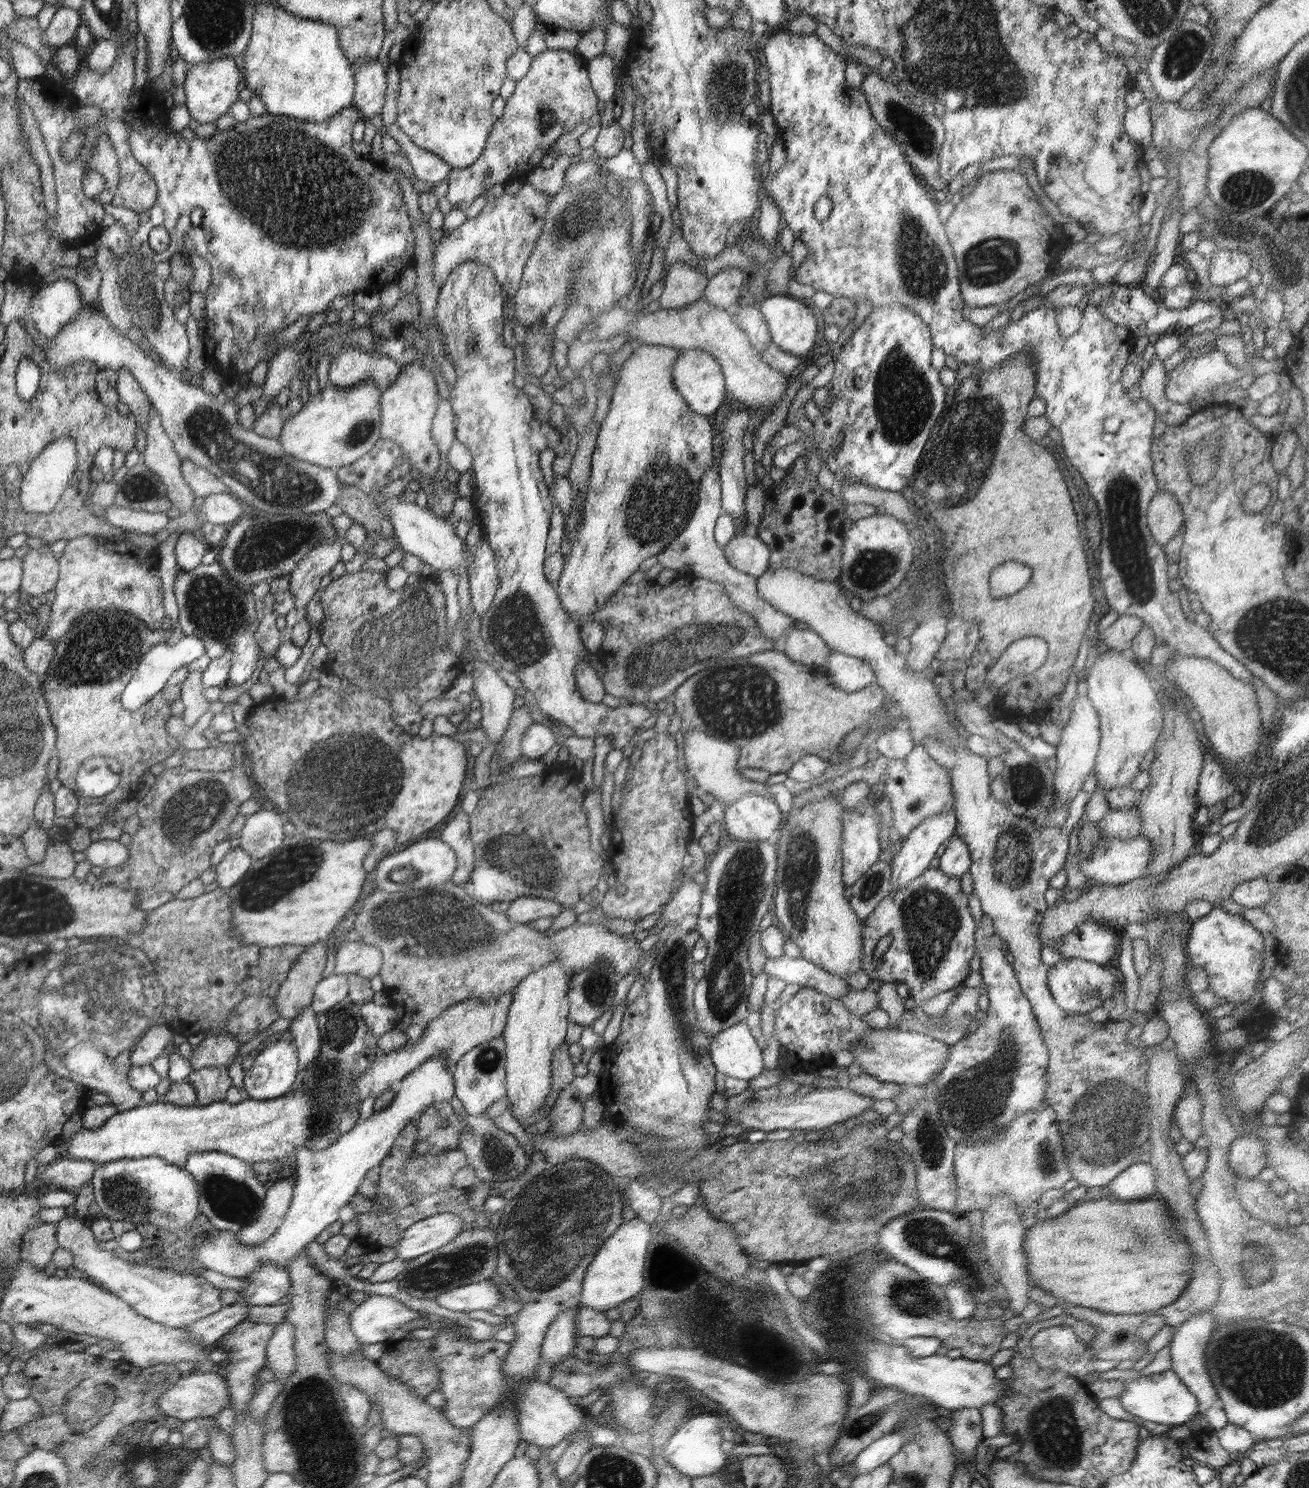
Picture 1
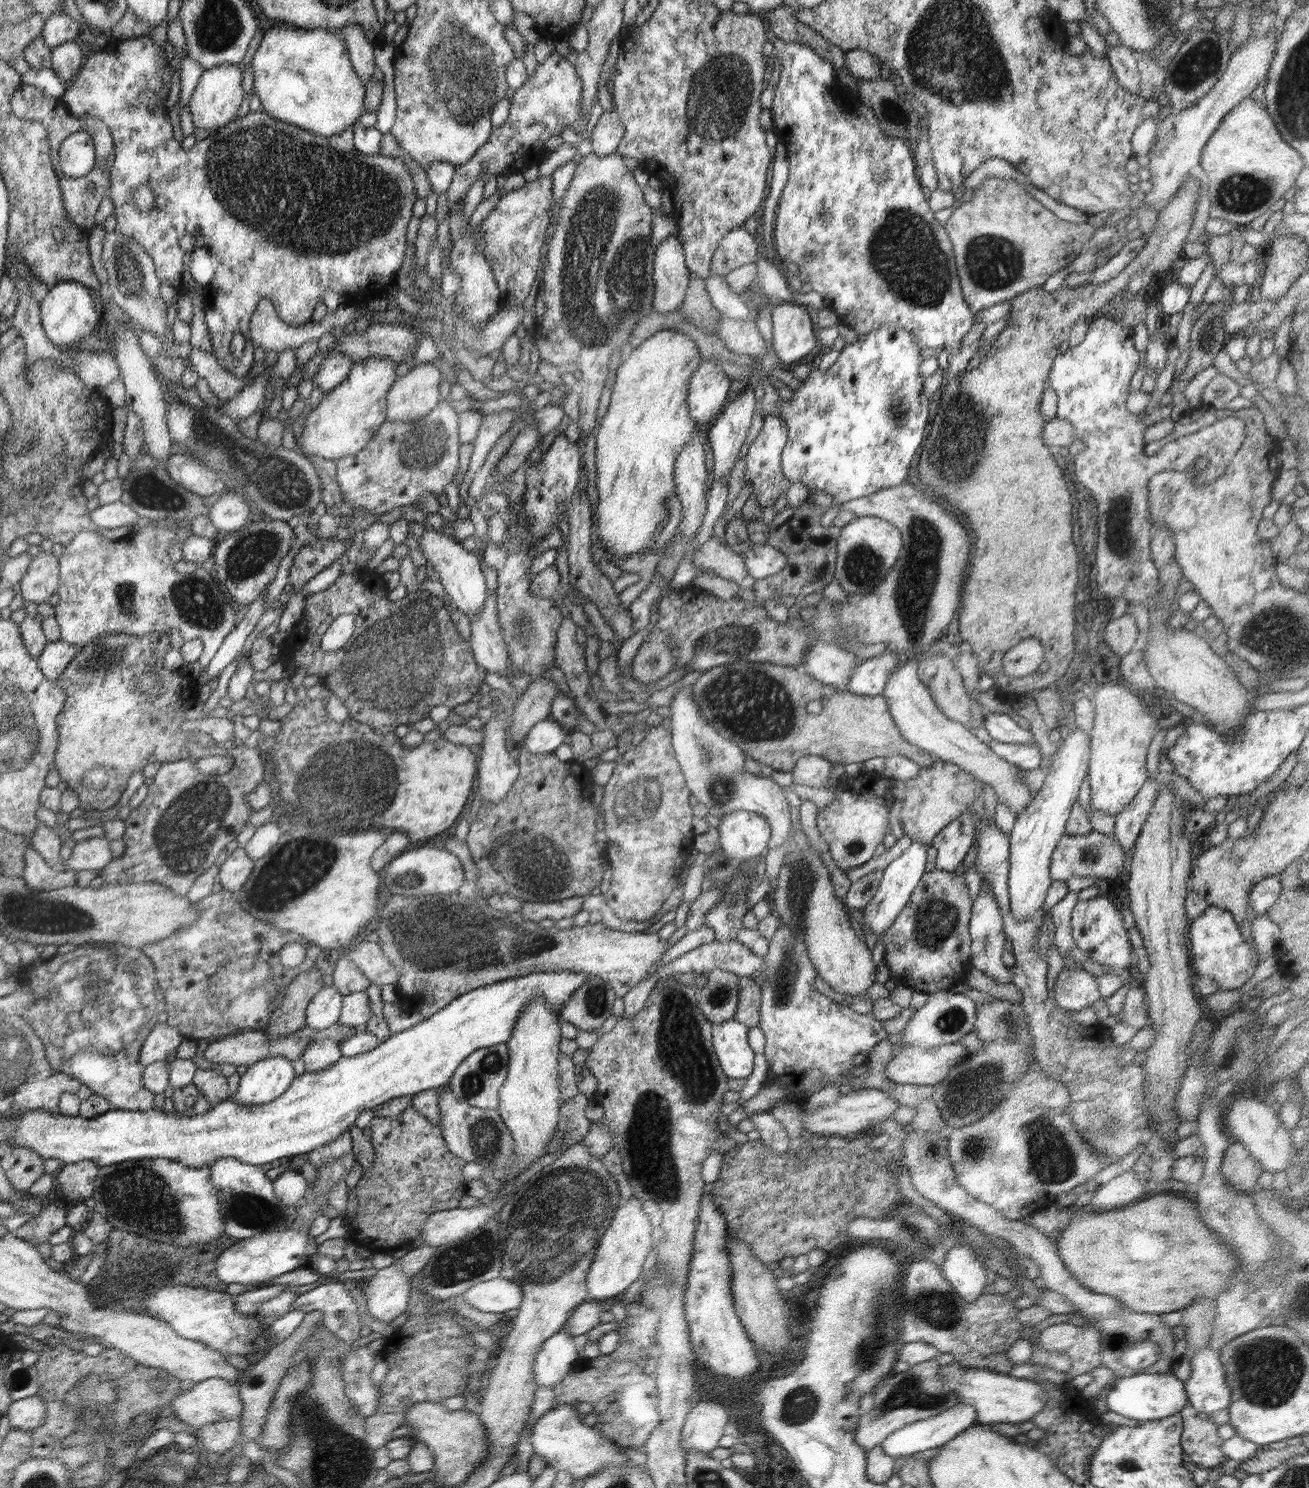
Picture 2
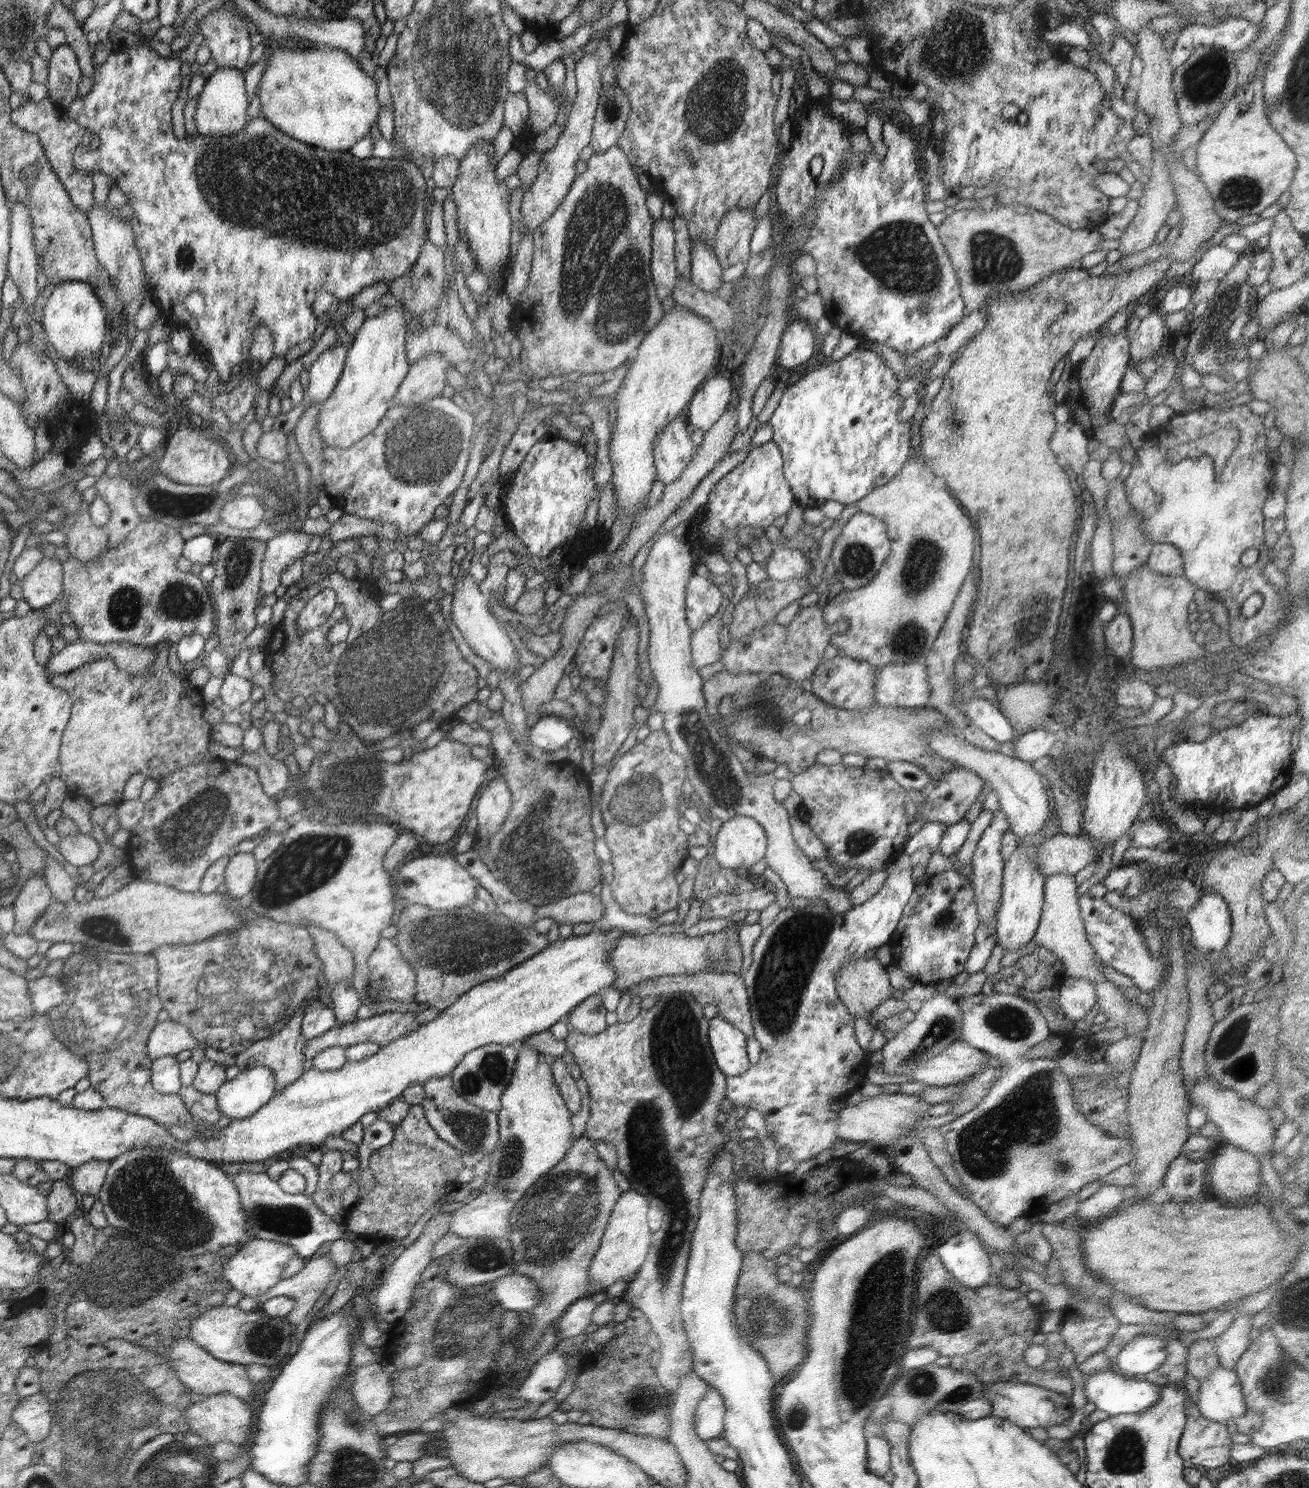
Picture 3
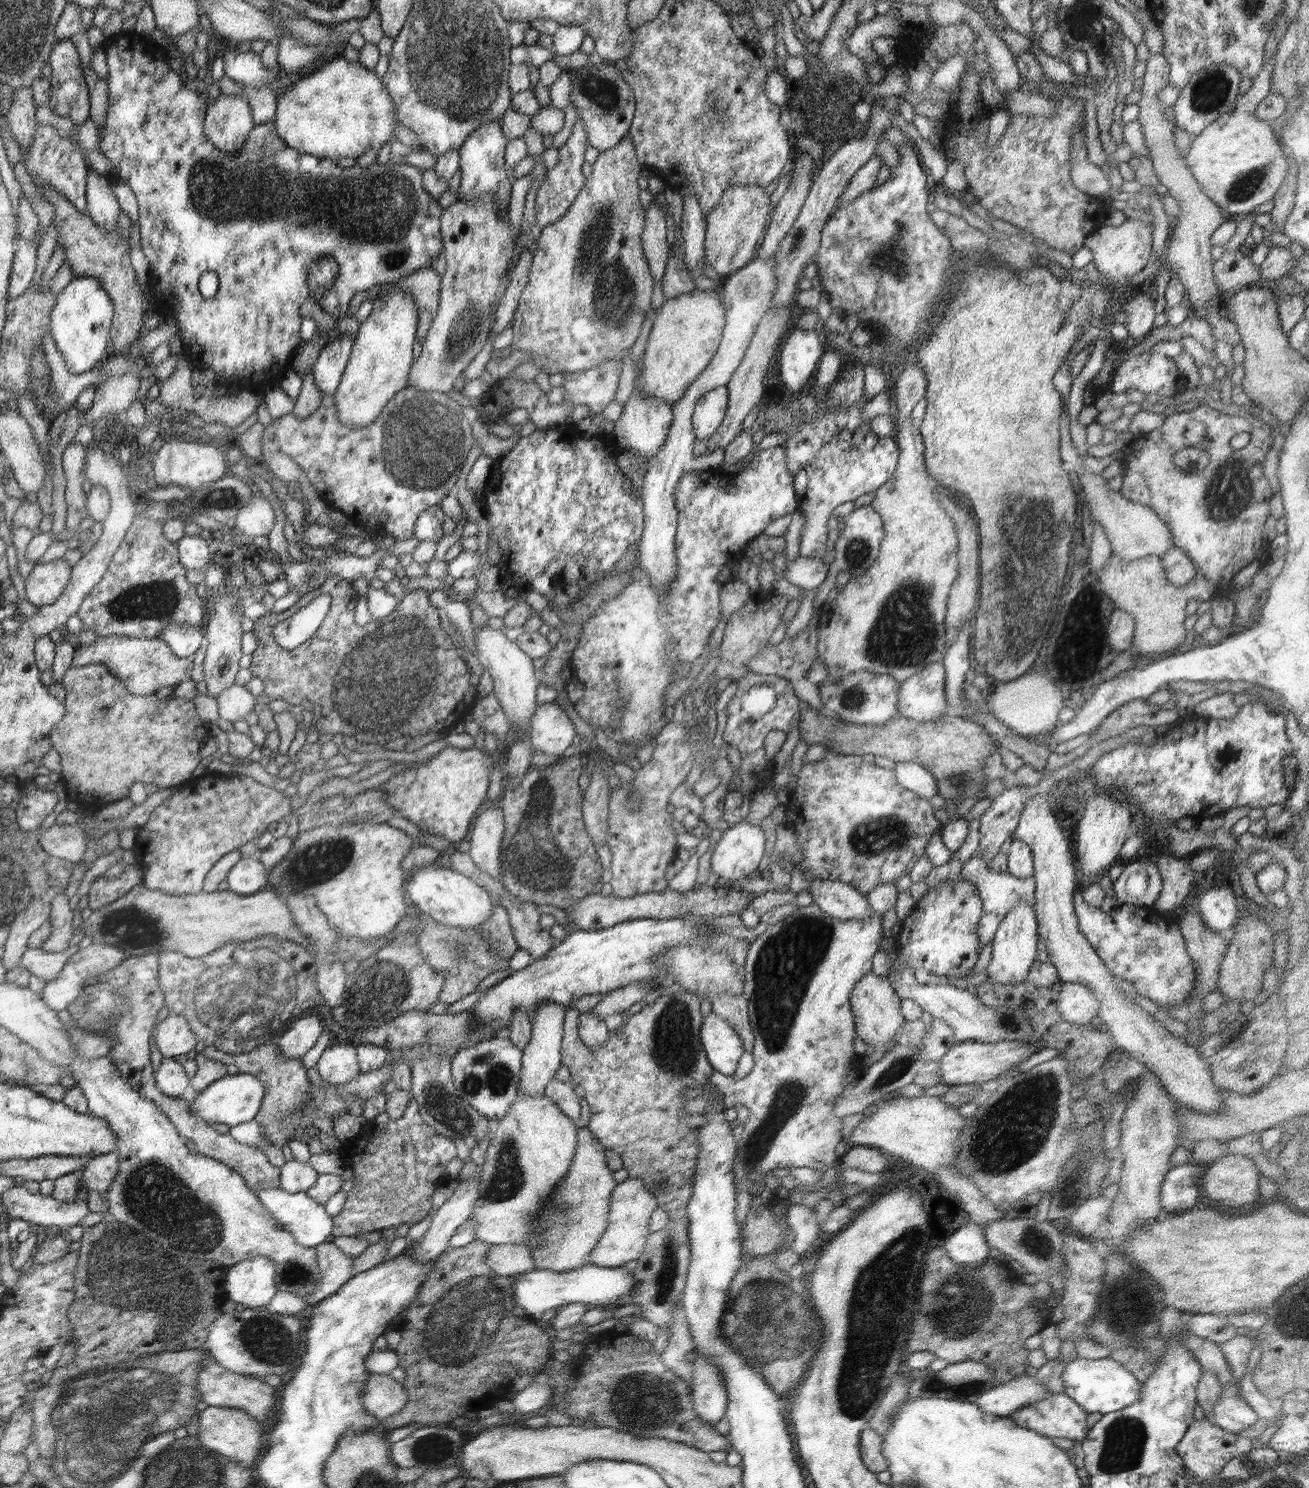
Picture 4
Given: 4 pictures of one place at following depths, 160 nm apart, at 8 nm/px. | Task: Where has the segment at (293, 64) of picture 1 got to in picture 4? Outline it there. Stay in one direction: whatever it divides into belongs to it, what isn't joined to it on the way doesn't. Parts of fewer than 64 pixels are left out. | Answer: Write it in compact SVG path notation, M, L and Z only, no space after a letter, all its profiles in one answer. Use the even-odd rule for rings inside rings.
M338 56L319 69L313 69L302 79L296 81L276 99L276 114L273 123L278 127L278 133L288 146L294 147L302 154L316 155L318 158L356 158L368 152L382 148L392 138L396 126L396 106L392 102L390 91L384 86L372 70L360 63L346 61Z

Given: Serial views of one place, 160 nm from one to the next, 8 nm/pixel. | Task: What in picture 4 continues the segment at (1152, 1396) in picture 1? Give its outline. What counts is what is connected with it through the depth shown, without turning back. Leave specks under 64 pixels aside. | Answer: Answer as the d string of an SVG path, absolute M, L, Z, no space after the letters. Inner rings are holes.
M1074 1358L1070 1361L1058 1361L1063 1364L1064 1372L1061 1374L1063 1393L1080 1405L1086 1413L1100 1413L1103 1416L1122 1411L1138 1398L1141 1382L1136 1376L1116 1360L1100 1358L1100 1360L1085 1360Z

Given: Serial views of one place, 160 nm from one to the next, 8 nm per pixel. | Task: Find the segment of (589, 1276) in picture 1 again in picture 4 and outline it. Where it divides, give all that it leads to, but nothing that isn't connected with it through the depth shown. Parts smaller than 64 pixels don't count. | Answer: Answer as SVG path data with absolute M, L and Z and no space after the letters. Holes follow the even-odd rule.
M629 1176L623 1182L618 1183L611 1194L606 1230L588 1254L590 1263L602 1268L618 1268L624 1267L630 1261L638 1261L646 1246L647 1236L651 1233L650 1217L659 1207L659 1203L655 1194L652 1194L644 1181L639 1178Z

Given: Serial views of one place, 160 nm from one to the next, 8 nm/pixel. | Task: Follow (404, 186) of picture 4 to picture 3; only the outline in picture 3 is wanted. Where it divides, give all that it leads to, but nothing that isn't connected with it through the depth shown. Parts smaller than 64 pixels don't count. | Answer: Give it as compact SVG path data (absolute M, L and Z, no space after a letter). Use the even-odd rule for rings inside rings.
M134 44L132 48L124 52L114 51L108 56L103 65L95 64L93 87L85 97L72 102L65 110L67 115L75 120L80 126L94 132L100 138L100 145L92 152L86 152L82 159L82 150L78 148L78 156L73 158L73 165L86 172L104 172L114 180L114 184L123 190L128 197L128 204L134 210L131 222L135 236L136 246L140 249L141 261L145 280L148 284L149 295L155 299L160 314L172 318L174 322L182 322L192 335L194 351L198 352L202 359L211 360L219 378L225 383L238 370L241 362L249 359L248 351L252 345L252 335L256 326L266 325L272 333L274 343L274 357L284 357L288 350L304 340L310 339L314 332L314 316L312 316L312 304L316 294L321 290L330 292L337 302L354 298L363 288L368 285L393 281L400 278L408 269L419 260L423 252L425 242L428 242L428 174L418 160L408 158L356 158L349 150L324 150L316 148L299 139L292 140L291 135L284 134L282 130L268 122L264 116L258 116L248 121L248 124L236 134L228 138L212 138L210 135L186 134L184 138L176 138L172 132L172 120L170 110L172 104L178 100L178 90L182 88L182 76L180 68L182 61L179 58L162 58L158 56L149 44ZM274 228L274 234L272 234ZM290 228L290 230L288 230ZM203 268L203 277L198 278L197 270ZM191 292L198 292L205 299L205 310L201 317L192 317L184 307L186 296Z

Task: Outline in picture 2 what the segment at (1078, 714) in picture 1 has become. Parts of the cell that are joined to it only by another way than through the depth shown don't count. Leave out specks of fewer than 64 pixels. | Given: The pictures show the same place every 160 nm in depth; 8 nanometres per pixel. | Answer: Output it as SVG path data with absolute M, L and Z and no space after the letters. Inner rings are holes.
M1070 729L1072 736L1061 741L1062 748L1054 756L1047 770L1044 786L1036 792L1028 809L1016 818L1010 835L1010 872L1008 874L1008 894L1010 897L1011 916L1016 921L1030 918L1042 908L1046 891L1052 882L1049 872L1052 854L1060 838L1064 835L1070 819L1072 806L1077 801L1080 787L1089 771L1091 748L1090 733L1082 729Z

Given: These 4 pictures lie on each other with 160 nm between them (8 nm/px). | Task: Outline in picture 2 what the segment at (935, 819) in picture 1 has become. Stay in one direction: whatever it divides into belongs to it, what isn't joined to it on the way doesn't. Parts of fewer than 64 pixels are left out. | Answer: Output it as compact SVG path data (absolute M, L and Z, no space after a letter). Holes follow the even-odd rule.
M911 842L911 846L904 851L904 854L900 858L890 862L888 867L882 872L883 877L876 894L861 910L862 921L866 923L866 927L877 937L884 935L892 927L892 923L896 921L896 917L904 910L906 903L910 900L921 878L931 867L928 864L927 853L932 846L932 844Z

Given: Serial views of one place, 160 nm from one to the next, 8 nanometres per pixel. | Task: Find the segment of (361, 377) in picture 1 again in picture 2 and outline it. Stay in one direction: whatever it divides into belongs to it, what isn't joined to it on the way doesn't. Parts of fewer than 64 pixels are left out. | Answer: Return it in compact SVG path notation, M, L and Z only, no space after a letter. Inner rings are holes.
M332 352L321 362L316 376L312 379L324 394L330 393L339 386L350 374L354 361L344 352Z

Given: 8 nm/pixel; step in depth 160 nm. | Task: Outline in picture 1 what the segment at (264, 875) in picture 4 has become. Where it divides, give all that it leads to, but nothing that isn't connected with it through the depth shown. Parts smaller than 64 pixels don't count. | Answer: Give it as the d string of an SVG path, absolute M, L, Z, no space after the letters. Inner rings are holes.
M240 847L230 849L222 862L216 867L218 887L231 889L242 880L243 876L255 865L255 860Z

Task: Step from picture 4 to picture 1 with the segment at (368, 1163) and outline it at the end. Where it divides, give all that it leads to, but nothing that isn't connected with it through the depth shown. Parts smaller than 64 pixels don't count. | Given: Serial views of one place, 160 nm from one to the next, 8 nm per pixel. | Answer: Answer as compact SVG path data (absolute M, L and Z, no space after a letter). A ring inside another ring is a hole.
M408 1121L396 1137L391 1152L379 1167L379 1185L376 1194L370 1198L378 1209L358 1216L359 1234L356 1240L368 1252L383 1250L388 1252L399 1243L403 1232L415 1222L438 1213L456 1213L466 1221L467 1228L480 1226L480 1218L470 1210L471 1188L456 1186L456 1174L468 1170L467 1155L458 1149L446 1149L438 1154L416 1153L415 1144L419 1138L417 1121Z

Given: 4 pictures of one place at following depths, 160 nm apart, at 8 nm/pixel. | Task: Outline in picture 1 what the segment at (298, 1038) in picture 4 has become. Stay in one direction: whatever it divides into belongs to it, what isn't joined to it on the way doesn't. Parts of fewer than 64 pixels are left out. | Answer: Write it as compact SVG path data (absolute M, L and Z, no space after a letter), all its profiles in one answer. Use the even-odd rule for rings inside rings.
M331 974L324 977L314 989L312 1010L323 1018L330 1008L348 996L349 984L346 975Z

